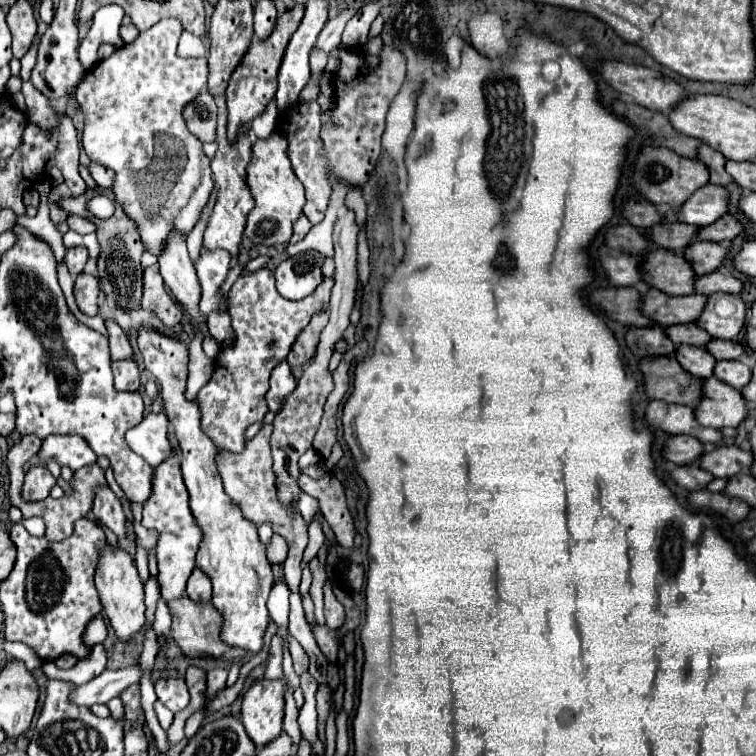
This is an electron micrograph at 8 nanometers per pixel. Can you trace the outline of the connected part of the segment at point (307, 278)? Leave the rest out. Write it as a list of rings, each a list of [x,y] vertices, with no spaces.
[[[309,249],[303,253],[297,253],[289,259],[285,259],[277,269],[275,269],[275,279],[277,279],[277,291],[293,301],[299,301],[313,293],[317,285],[323,281],[323,263],[325,255]]]

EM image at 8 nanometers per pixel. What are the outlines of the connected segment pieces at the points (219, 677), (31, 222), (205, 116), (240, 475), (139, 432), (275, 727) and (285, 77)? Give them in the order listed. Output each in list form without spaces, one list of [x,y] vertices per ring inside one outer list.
[[[225,667],[211,669],[211,671],[207,673],[207,703],[209,703],[209,699],[211,699],[219,689],[225,687],[225,683],[227,683],[227,673],[229,673],[229,669],[225,669]]]
[[[43,181],[43,183],[37,185],[37,189],[41,191],[41,205],[37,209],[37,215],[35,217],[19,217],[17,223],[23,225],[23,227],[27,227],[27,229],[31,229],[39,237],[43,237],[49,243],[49,247],[53,249],[55,259],[57,259],[57,265],[59,265],[59,263],[63,263],[63,257],[65,257],[65,245],[63,245],[63,233],[59,233],[57,227],[49,219],[47,195],[51,191],[51,183],[49,181]]]
[[[209,91],[199,93],[191,103],[185,105],[183,117],[187,123],[187,129],[203,143],[215,141],[217,133],[217,105]]]
[[[265,425],[251,441],[247,441],[245,451],[243,453],[225,453],[221,451],[217,465],[219,465],[219,473],[223,477],[223,487],[227,491],[227,495],[241,505],[245,517],[249,517],[253,523],[261,525],[265,521],[273,523],[273,531],[283,535],[289,543],[289,555],[285,559],[285,581],[287,585],[291,585],[293,593],[299,593],[299,583],[301,583],[301,557],[303,551],[307,547],[307,525],[301,519],[299,513],[289,513],[289,509],[285,509],[279,501],[277,495],[273,493],[275,489],[275,477],[273,477],[273,469],[271,469],[271,433],[273,433],[273,425]]]
[[[151,413],[137,427],[133,427],[133,429],[129,429],[129,433],[125,433],[125,441],[149,465],[157,467],[165,459],[169,459],[173,453],[169,435],[171,435],[171,425],[169,425],[167,415]]]
[[[259,681],[243,695],[241,721],[249,739],[257,747],[265,747],[283,731],[283,699],[285,687],[281,681]]]
[[[309,1],[309,5],[305,5],[305,17],[299,25],[299,29],[293,33],[289,45],[287,45],[287,51],[285,51],[285,57],[283,57],[283,63],[281,63],[281,69],[279,69],[279,89],[277,89],[277,111],[283,115],[285,111],[293,109],[297,105],[297,97],[299,97],[299,91],[307,85],[307,81],[311,79],[311,69],[309,69],[309,53],[315,45],[315,39],[319,35],[319,31],[323,29],[327,21],[327,13],[325,13],[325,1]]]

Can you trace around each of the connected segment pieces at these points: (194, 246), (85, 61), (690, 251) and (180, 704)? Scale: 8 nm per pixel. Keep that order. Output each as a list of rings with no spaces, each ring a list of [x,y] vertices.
[[[203,213],[201,221],[197,223],[197,227],[195,227],[195,229],[189,233],[189,237],[187,237],[189,257],[191,257],[191,261],[193,261],[193,263],[201,257],[201,247],[203,247],[203,231],[205,231],[205,225],[207,225],[207,215]]]
[[[105,5],[95,13],[89,33],[79,45],[79,61],[87,71],[93,69],[93,65],[97,65],[99,45],[109,43],[115,49],[123,47],[123,39],[119,35],[119,25],[121,25],[123,15],[125,15],[123,9],[117,5]]]
[[[691,241],[685,251],[683,257],[693,263],[693,271],[695,275],[705,275],[715,271],[723,259],[725,259],[727,249],[721,243],[711,243],[711,241]]]
[[[161,677],[155,681],[155,693],[159,701],[173,713],[183,711],[189,705],[189,691],[179,677]]]

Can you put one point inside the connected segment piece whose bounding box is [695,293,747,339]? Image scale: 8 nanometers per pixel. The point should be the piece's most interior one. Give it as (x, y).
(718, 327)

